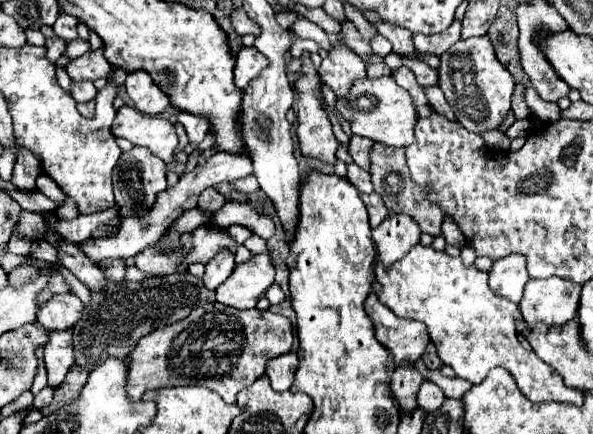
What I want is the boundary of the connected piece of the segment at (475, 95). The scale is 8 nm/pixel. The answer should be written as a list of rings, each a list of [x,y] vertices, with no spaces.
[[[488,35],[458,41],[446,53],[442,53],[440,59],[442,65],[438,69],[438,85],[444,91],[446,101],[454,109],[454,115],[462,123],[462,127],[472,133],[500,129],[512,107],[514,79],[496,59]]]

